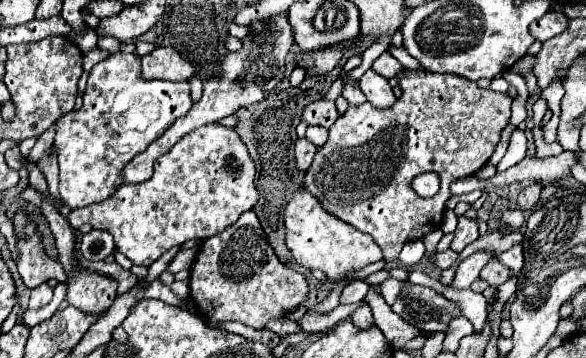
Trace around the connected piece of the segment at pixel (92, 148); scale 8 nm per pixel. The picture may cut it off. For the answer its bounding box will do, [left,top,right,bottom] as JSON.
[54,53,192,209]

